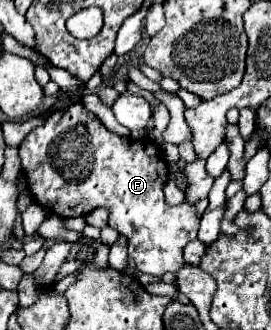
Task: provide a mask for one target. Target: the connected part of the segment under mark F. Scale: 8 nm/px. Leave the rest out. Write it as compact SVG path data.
M77 102L67 106L65 110L53 112L43 126L33 128L21 142L19 156L33 198L49 212L61 218L71 218L85 216L99 206L109 208L109 224L117 228L119 234L129 238L129 256L135 260L139 272L153 276L163 276L165 272L175 274L185 264L183 246L189 240L197 238L199 216L195 214L195 208L187 202L173 208L165 204L163 184L167 182L167 162L157 144L149 144L147 140L131 142L109 132L93 112L89 112L81 102Z

